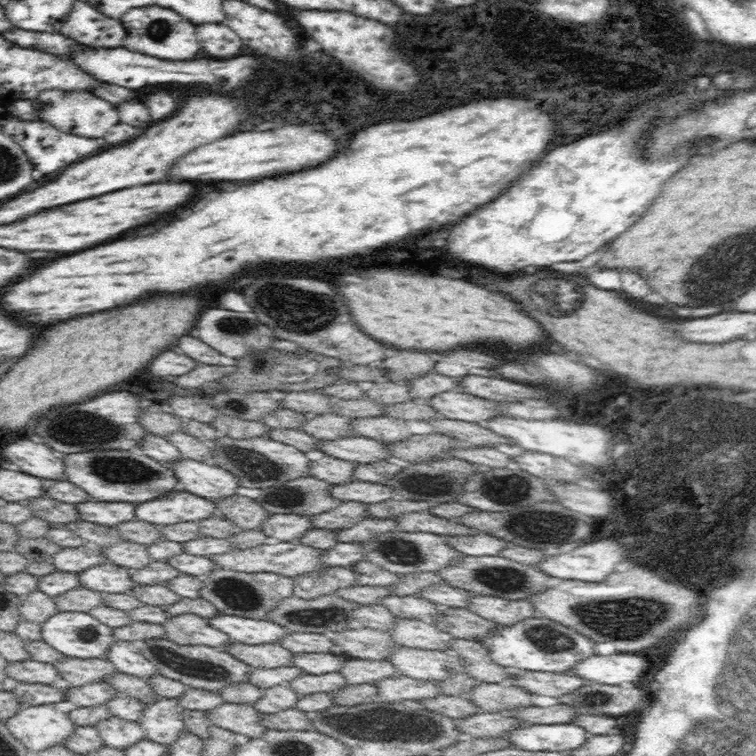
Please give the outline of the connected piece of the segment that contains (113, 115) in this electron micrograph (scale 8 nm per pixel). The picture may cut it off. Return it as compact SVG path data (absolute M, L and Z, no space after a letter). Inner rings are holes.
M46 90L46 92L37 93L38 98L32 100L32 105L36 106L38 117L52 126L66 130L70 134L82 134L88 138L102 138L108 128L120 122L118 112L112 104L108 104L102 98L96 98L88 92L58 92L58 90ZM58 122L58 124L54 124ZM98 130L98 132L96 132Z

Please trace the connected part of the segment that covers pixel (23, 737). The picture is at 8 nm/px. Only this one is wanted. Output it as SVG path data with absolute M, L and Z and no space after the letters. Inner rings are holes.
M26 704L22 710L16 710L10 718L6 718L3 722L10 734L35 754L50 746L63 746L64 742L76 732L78 726L77 723L72 722L68 713L54 709L53 704L42 704L42 706Z

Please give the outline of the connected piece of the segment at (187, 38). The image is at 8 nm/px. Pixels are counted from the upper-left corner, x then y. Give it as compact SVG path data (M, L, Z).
M158 6L134 8L134 10L128 10L120 18L120 22L126 28L124 48L128 50L156 56L162 60L190 60L190 58L196 58L196 54L200 52L200 42L196 38L196 26L186 22L174 10L166 10Z

